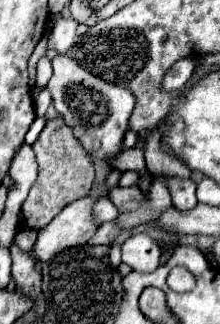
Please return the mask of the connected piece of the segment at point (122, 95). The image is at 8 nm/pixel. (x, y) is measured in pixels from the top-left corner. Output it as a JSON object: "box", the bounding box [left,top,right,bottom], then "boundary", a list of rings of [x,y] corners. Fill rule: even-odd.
{"box":[48,55,134,159],"boundary":[[[56,55],[52,59],[52,77],[48,81],[48,89],[52,93],[52,101],[60,117],[72,127],[74,135],[82,143],[82,147],[100,159],[108,159],[116,155],[122,147],[124,133],[128,129],[128,117],[134,109],[134,95],[120,87],[90,75],[76,59],[68,55]]]}

